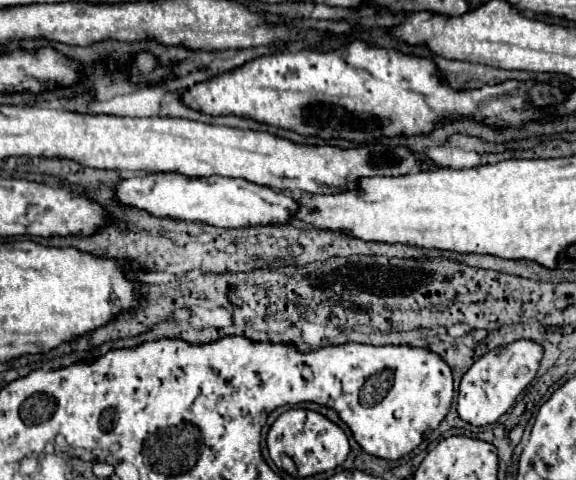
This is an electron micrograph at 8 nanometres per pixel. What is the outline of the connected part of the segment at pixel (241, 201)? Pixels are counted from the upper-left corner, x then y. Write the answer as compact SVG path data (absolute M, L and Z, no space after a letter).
M148 173L144 177L122 179L114 189L114 199L124 207L142 209L154 217L198 221L214 227L248 227L290 221L296 201L274 189L230 177L186 177L180 173Z

